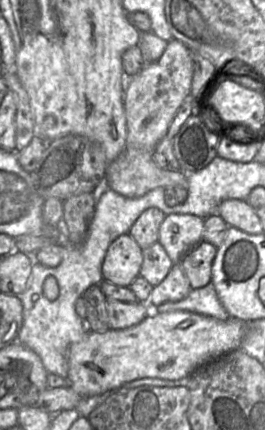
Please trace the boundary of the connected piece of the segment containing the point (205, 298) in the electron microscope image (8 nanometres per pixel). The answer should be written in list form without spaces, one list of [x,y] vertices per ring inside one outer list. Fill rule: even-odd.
[[[210,281],[201,288],[192,288],[189,294],[175,302],[164,302],[156,307],[151,307],[154,312],[168,312],[186,310],[220,320],[227,320],[230,315],[221,304],[213,283]]]

